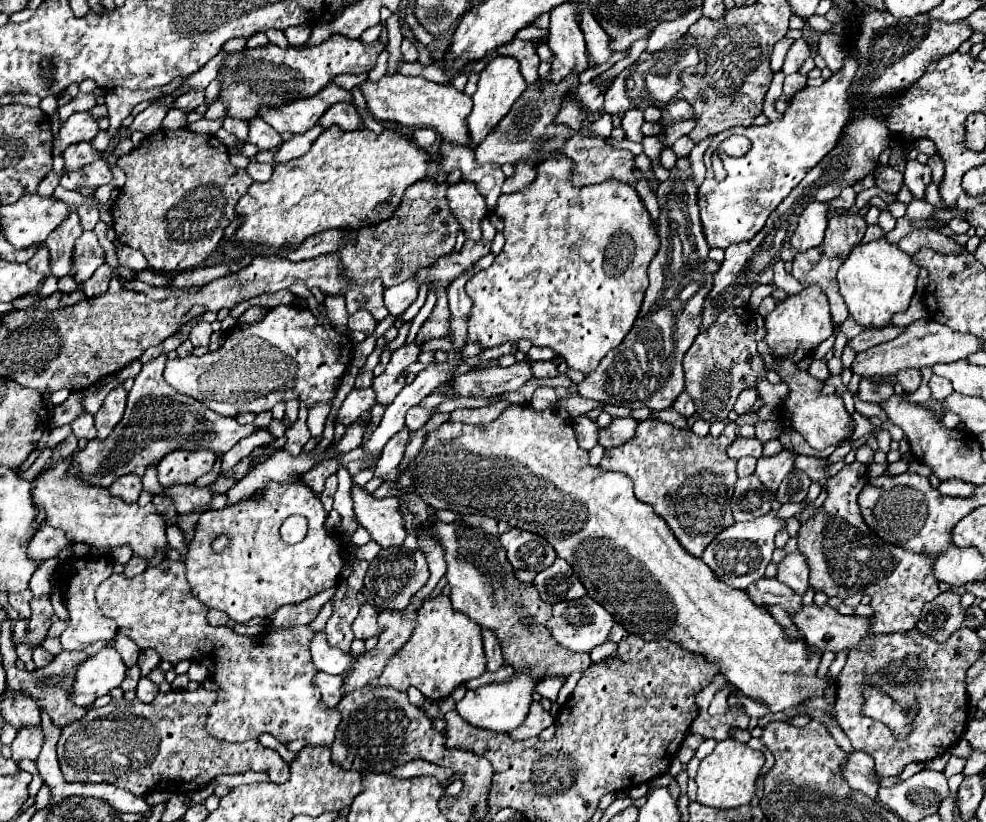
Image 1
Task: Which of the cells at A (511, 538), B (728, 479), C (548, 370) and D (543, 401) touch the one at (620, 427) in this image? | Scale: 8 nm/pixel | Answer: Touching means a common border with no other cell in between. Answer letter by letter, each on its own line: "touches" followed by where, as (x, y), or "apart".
A: apart
B: touches (624, 441)
C: apart
D: apart

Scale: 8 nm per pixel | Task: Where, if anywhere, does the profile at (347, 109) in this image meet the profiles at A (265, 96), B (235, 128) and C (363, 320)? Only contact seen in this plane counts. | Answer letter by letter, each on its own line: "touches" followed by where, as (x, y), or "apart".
A: apart
B: apart
C: apart

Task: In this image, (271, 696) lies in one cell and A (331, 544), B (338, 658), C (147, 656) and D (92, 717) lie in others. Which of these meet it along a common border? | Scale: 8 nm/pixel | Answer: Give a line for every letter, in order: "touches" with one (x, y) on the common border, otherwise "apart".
A: touches (190, 587)
B: touches (310, 653)
C: touches (155, 651)
D: touches (218, 737)

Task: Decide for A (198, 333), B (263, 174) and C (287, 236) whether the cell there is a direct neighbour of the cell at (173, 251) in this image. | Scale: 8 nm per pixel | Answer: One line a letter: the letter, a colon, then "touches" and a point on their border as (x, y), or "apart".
A: apart
B: touches (248, 175)
C: touches (240, 197)

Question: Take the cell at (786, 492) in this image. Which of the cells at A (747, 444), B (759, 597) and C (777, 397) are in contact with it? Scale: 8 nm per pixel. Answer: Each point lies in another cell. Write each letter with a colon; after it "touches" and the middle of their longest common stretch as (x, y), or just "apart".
A: apart
B: apart
C: apart

